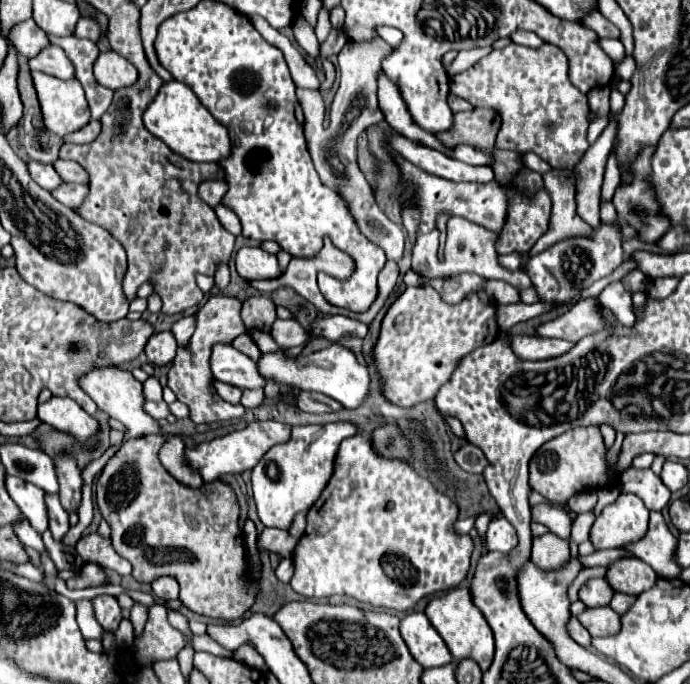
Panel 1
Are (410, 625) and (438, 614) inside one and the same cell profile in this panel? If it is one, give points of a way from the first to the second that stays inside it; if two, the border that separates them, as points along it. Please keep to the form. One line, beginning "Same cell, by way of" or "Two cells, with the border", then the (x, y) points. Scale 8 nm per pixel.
Two cells, with the border (424, 612), (433, 628), (437, 630), (439, 636), (445, 641), (447, 648), (449, 648), (453, 655), (454, 661)

